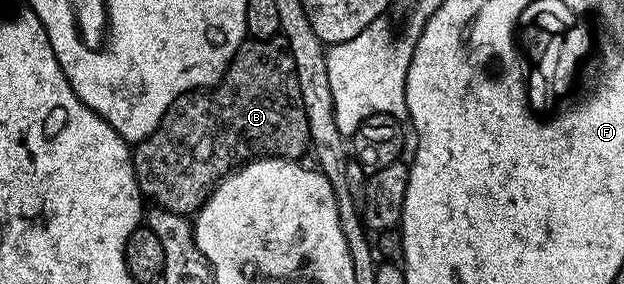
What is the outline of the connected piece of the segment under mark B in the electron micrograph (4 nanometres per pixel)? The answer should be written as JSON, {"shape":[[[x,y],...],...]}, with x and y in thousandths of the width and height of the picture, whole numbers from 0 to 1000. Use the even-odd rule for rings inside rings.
{"shape":[[[418,134],[393,141],[378,173],[372,222],[346,299],[304,331],[287,331],[260,408],[256,447],[239,486],[216,504],[212,588],[218,595],[224,680],[232,701],[245,697],[255,736],[308,761],[327,722],[346,644],[393,570],[413,556],[481,563],[492,528],[497,528],[494,412],[484,366],[468,187],[454,144]]]}

